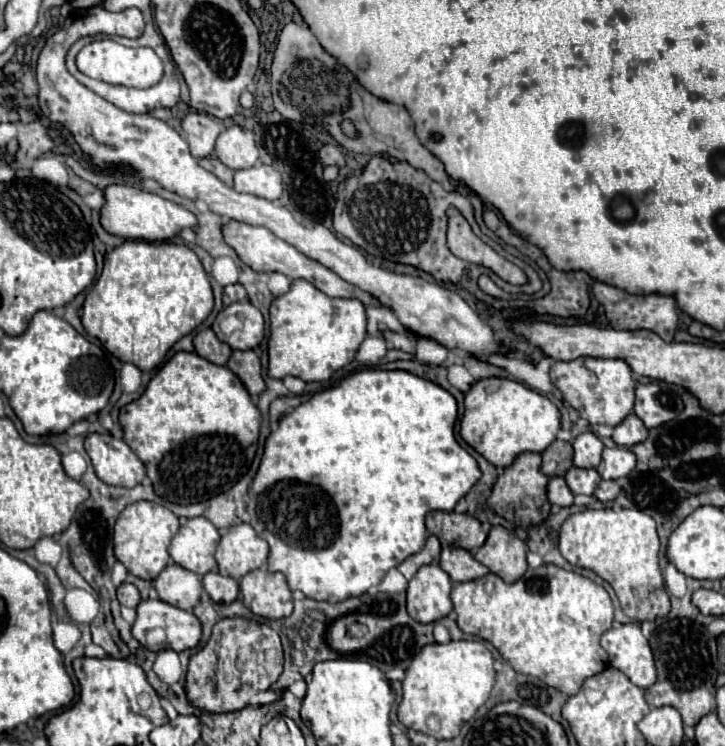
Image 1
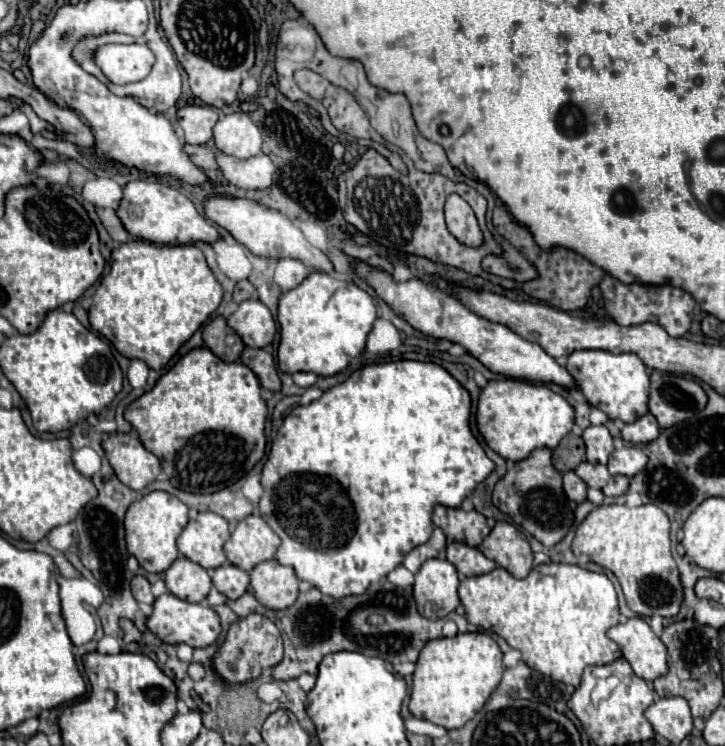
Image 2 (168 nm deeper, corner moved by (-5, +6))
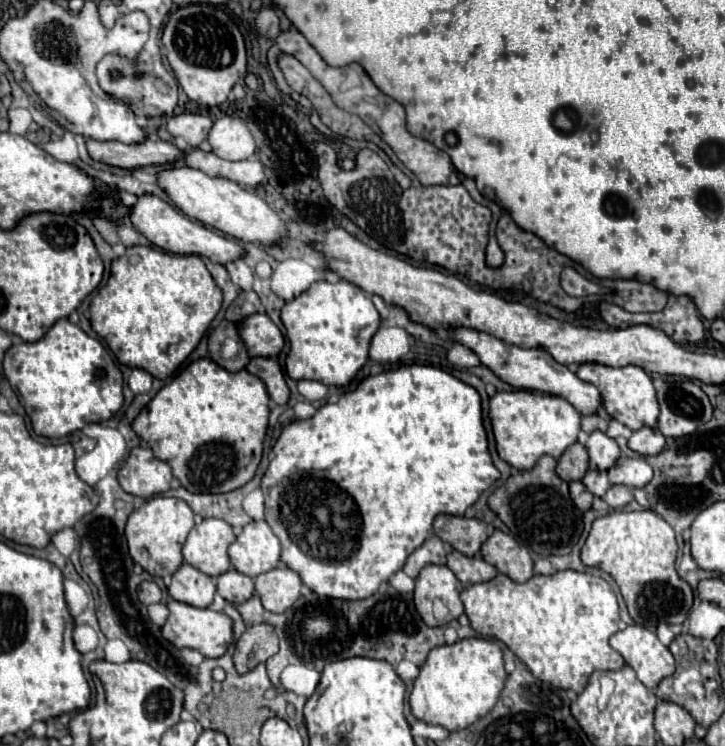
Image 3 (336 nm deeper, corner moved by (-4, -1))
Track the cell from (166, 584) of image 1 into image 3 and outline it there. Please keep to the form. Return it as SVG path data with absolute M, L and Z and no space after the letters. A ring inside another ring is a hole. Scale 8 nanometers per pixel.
M183 563L171 579L169 595L175 601L193 605L193 607L209 607L215 595L215 581L213 577L205 575L203 571L195 569L189 563Z

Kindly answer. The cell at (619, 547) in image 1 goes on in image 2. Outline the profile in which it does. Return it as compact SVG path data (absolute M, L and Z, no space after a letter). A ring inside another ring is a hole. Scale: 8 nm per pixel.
M618 504L598 506L578 526L574 540L572 540L572 552L576 556L586 554L598 566L614 572L614 576L618 578L622 592L626 596L626 604L630 606L630 610L634 614L638 614L638 616L658 614L658 616L666 616L666 618L678 614L680 604L682 604L682 584L678 580L676 562L670 552L670 520L662 508L656 508L654 504L644 504L638 508L628 508L628 506L618 506Z

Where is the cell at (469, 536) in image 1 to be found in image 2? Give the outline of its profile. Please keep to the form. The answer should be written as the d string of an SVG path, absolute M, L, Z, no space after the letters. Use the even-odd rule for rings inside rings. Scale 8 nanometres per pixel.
M437 505L433 510L432 522L443 530L447 543L463 542L468 546L478 546L490 532L486 518L480 512L464 512L461 507Z

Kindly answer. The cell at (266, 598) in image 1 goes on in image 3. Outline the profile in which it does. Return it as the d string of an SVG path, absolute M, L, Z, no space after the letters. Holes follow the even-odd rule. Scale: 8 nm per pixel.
M277 567L255 577L255 591L267 611L283 613L299 599L301 579L295 571Z

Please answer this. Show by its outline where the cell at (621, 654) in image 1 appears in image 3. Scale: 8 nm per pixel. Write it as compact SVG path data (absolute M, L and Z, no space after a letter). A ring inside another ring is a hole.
M629 625L611 637L611 647L619 651L627 665L637 673L637 679L655 689L661 679L675 673L675 659L655 633L641 625Z

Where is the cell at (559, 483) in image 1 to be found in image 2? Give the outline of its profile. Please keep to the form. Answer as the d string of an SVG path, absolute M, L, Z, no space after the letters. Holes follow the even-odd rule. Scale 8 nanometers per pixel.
M574 472L564 474L564 492L570 500L584 502L586 500L586 490L588 490L588 486Z

